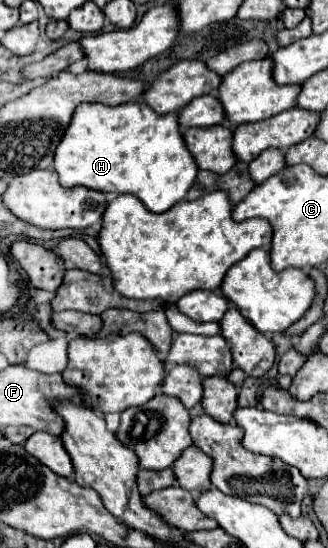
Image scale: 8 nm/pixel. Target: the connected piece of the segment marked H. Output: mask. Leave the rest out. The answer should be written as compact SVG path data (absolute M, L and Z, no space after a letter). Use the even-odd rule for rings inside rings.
M138 101L118 107L106 107L102 103L82 103L74 111L62 143L56 147L54 169L58 171L62 187L84 185L102 193L130 193L136 195L154 213L164 213L174 203L182 201L198 175L198 165L190 159L190 151L186 151L186 141L182 139L178 113L158 115L150 111L146 103Z

